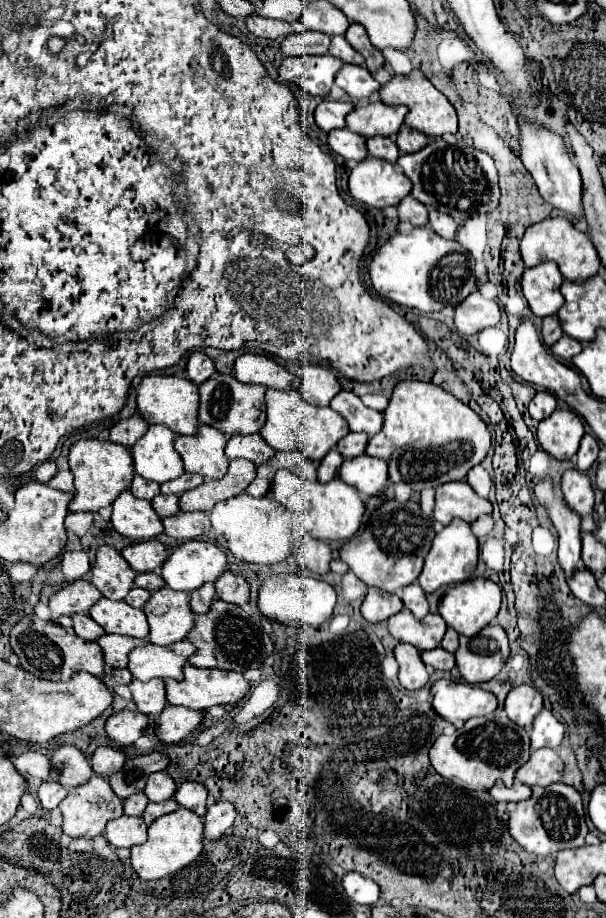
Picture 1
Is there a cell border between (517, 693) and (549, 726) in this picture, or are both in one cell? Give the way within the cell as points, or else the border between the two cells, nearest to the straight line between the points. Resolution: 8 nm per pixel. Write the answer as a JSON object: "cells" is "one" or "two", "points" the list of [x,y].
{"cells":"two","points":[[531,732],[531,730],[533,729],[534,719],[537,717],[537,714],[540,714],[540,711],[542,711],[542,709],[545,706]]}

